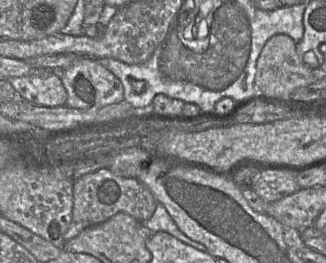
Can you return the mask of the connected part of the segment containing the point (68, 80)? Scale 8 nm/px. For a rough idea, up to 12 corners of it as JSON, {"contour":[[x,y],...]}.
{"contour":[[98,59],[59,73],[67,107],[100,109],[124,100],[121,81]]}

